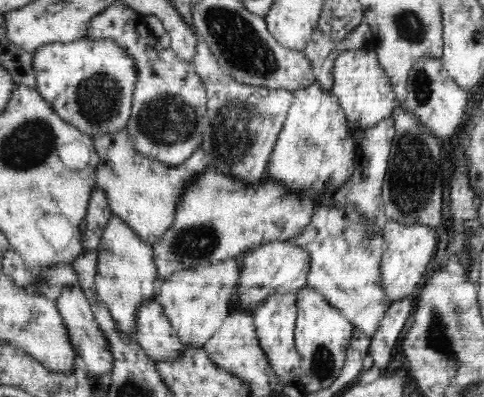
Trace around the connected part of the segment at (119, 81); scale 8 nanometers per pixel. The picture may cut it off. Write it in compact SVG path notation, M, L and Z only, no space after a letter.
M82 38L74 42L50 43L39 46L33 53L36 89L49 102L60 118L92 137L98 133L124 130L132 110L132 97L137 79L133 58L112 40Z

